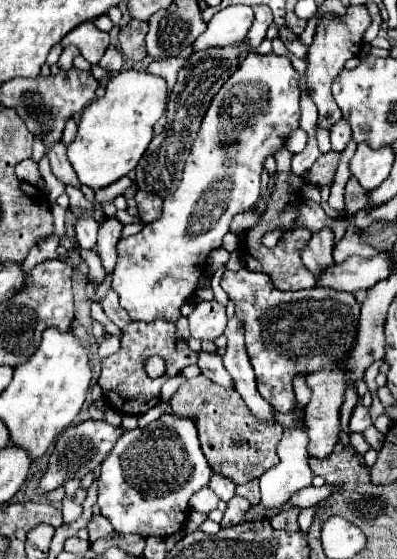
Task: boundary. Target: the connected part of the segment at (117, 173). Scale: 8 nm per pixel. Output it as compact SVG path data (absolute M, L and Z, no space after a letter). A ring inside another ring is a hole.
M125 70L113 76L103 98L93 100L81 114L75 140L67 146L67 156L81 184L99 190L127 176L147 150L153 138L153 124L159 120L167 104L167 84L163 78Z

